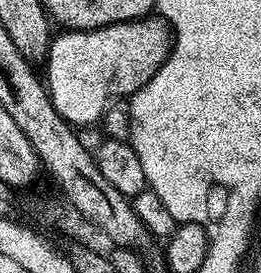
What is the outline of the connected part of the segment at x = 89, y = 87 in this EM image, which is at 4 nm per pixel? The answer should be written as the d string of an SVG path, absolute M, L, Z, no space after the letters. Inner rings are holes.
M158 17L134 19L130 23L113 23L95 31L71 31L55 34L50 40L50 50L44 60L44 82L56 113L75 128L81 129L89 123L97 124L111 110L113 99L125 100L135 95L160 69L172 46L172 35L167 24Z

